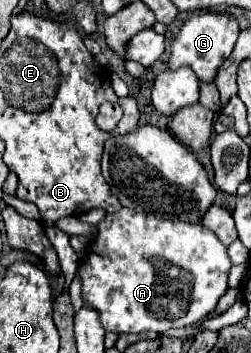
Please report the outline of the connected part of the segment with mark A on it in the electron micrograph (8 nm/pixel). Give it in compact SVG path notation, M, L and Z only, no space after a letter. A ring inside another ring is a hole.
M122 208L116 214L106 214L88 250L88 262L80 268L82 298L100 312L100 322L110 332L164 334L170 328L196 324L216 308L220 294L228 290L226 278L232 262L226 254L226 246L200 224L188 226L186 222L160 220L152 214Z

